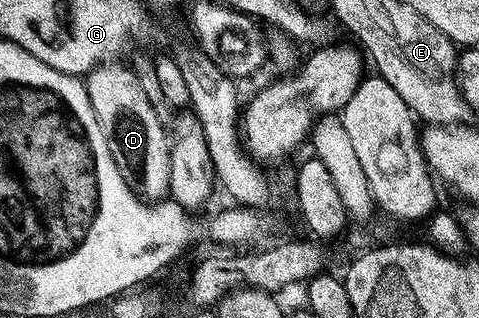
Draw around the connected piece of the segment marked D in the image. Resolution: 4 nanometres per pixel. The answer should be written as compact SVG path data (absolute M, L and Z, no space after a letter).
M120 61L102 63L88 72L86 86L98 125L102 125L102 133L108 138L110 157L114 157L114 165L118 165L118 173L122 173L128 188L145 201L163 200L169 194L170 135L158 123L132 68Z

